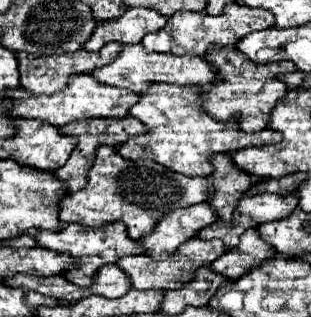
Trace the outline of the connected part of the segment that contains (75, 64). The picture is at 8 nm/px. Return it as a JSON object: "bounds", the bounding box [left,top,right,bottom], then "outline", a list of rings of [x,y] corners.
{"bounds":[16,43,122,95],"outline":[[[108,43],[98,53],[92,53],[86,49],[80,49],[72,55],[64,53],[64,55],[48,55],[48,57],[32,57],[30,53],[16,53],[18,61],[20,61],[20,81],[22,81],[24,89],[28,89],[36,95],[44,95],[44,93],[54,95],[54,93],[60,93],[68,85],[68,79],[72,75],[92,73],[94,69],[104,67],[110,61],[114,61],[120,55],[120,51],[122,51],[122,43]]]}

